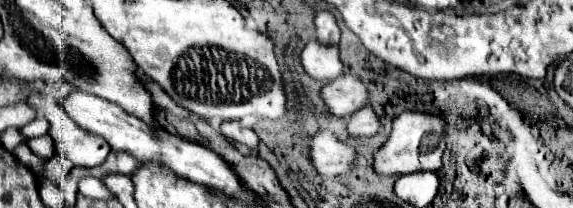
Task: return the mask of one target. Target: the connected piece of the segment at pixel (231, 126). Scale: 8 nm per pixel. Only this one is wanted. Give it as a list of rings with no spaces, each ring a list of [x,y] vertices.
[[[238,120],[222,122],[220,132],[222,132],[228,140],[232,140],[232,142],[236,142],[236,144],[246,144],[248,148],[256,148],[256,146],[260,144],[258,134],[256,134],[252,128],[242,126]]]

